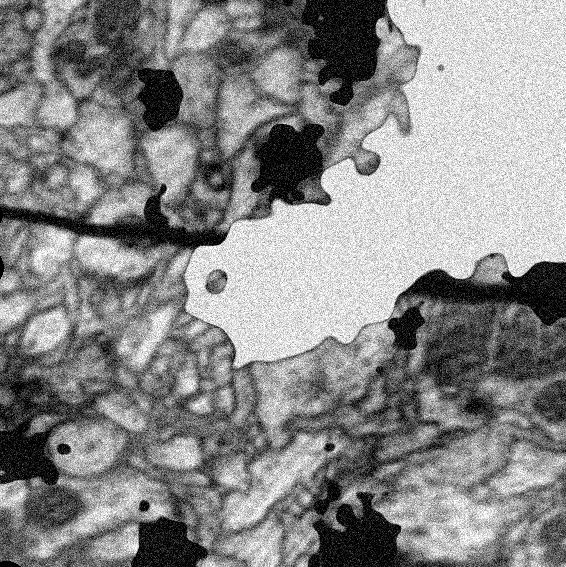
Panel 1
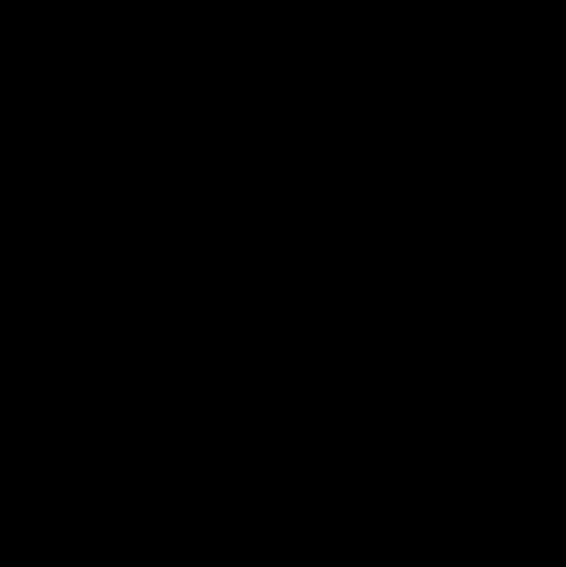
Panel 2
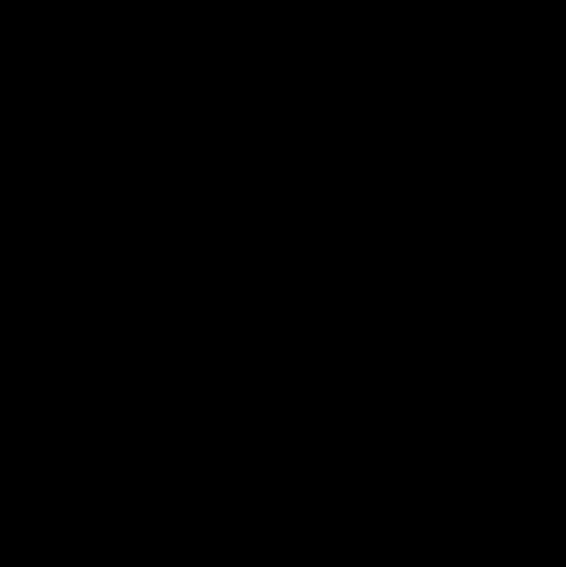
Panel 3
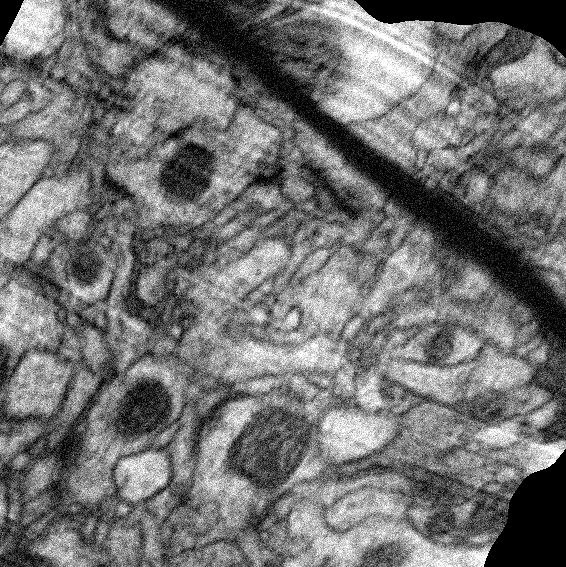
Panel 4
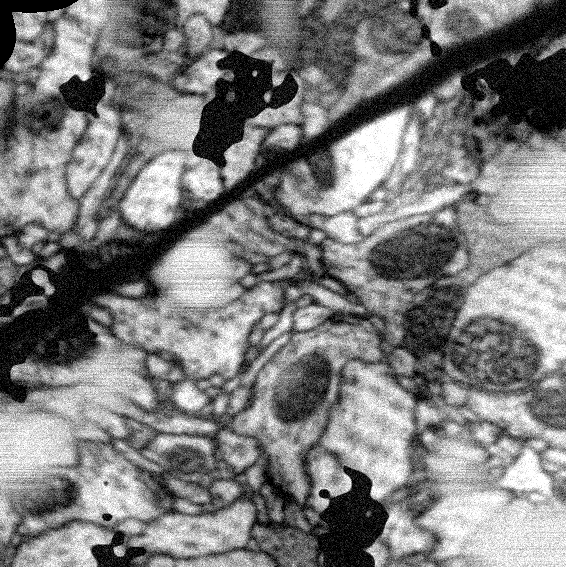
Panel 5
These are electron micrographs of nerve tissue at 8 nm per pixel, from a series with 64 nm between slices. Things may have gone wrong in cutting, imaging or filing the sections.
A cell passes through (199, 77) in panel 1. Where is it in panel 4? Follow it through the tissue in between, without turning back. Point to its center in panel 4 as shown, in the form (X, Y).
(428, 429)

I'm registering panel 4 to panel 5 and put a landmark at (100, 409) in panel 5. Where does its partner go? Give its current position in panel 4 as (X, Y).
(96, 351)

